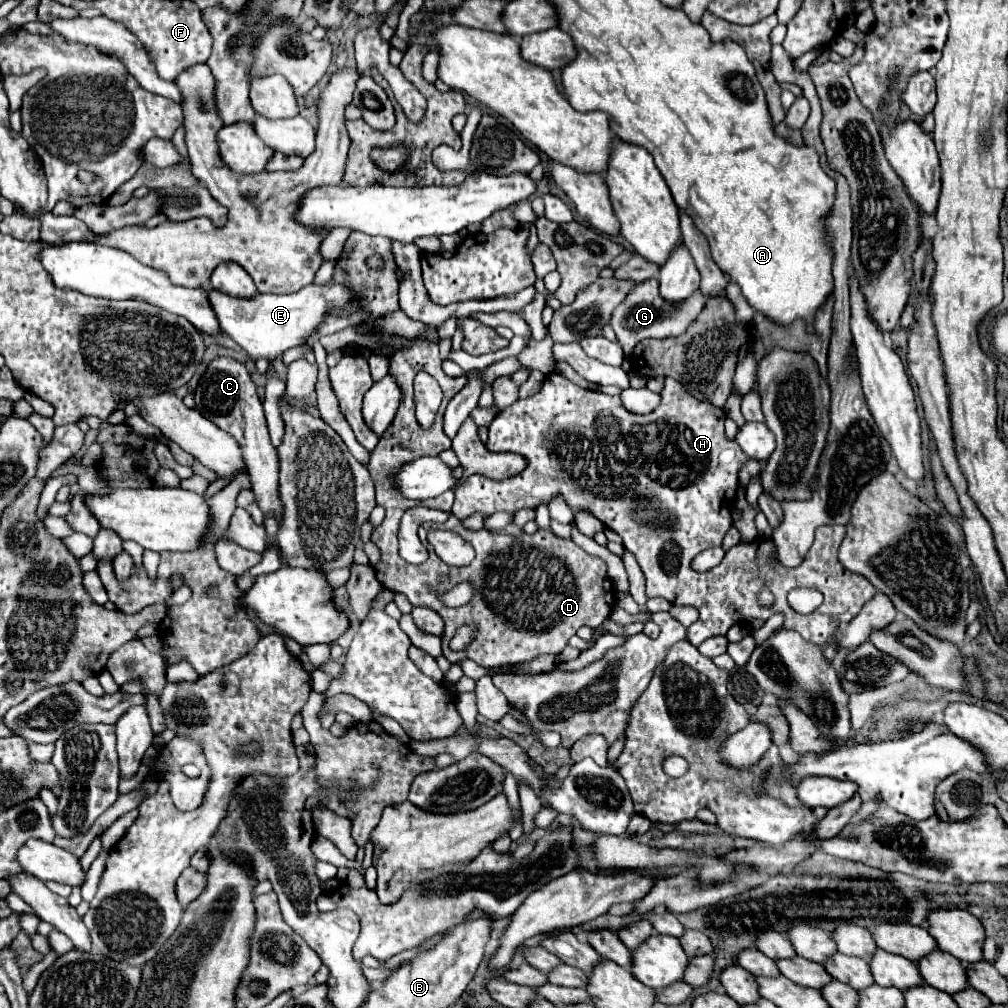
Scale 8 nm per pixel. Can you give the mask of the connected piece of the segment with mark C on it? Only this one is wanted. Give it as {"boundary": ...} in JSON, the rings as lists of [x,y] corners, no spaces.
{"boundary":[[[226,357],[214,359],[208,365],[204,377],[200,379],[200,383],[196,387],[194,401],[196,401],[196,411],[200,415],[210,419],[214,425],[224,429],[238,441],[238,445],[242,447],[242,453],[244,453],[254,499],[256,499],[260,511],[264,513],[264,517],[268,517],[272,513],[274,519],[280,523],[284,509],[282,509],[282,501],[280,501],[280,493],[278,493],[278,455],[270,443],[262,401],[258,399],[256,387],[252,383],[246,367],[234,359],[226,359]]]}

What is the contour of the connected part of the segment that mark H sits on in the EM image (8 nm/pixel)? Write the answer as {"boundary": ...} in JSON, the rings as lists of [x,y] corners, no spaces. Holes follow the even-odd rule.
{"boundary":[[[546,375],[548,379],[542,383],[540,391],[528,399],[518,399],[510,407],[502,409],[498,417],[490,425],[488,451],[494,453],[518,453],[526,459],[526,469],[520,475],[510,479],[494,481],[484,475],[470,475],[456,487],[456,501],[452,513],[458,519],[466,519],[476,511],[484,511],[488,515],[496,511],[516,513],[518,509],[536,509],[540,503],[548,503],[554,495],[564,495],[574,513],[586,509],[594,513],[608,529],[616,531],[624,547],[636,557],[644,577],[646,577],[646,597],[664,597],[672,605],[690,605],[698,609],[698,620],[687,629],[688,641],[692,645],[700,645],[708,637],[726,635],[726,631],[738,623],[748,625],[752,619],[768,621],[774,613],[784,613],[784,623],[780,629],[798,631],[806,641],[814,645],[828,643],[840,623],[852,621],[860,609],[876,595],[874,585],[848,569],[844,569],[838,561],[838,547],[846,535],[844,525],[828,525],[816,529],[816,539],[806,553],[802,565],[788,569],[780,565],[776,553],[776,543],[772,539],[756,537],[750,543],[738,543],[726,551],[721,563],[706,571],[696,573],[690,569],[690,561],[698,555],[698,551],[722,545],[726,531],[733,525],[732,502],[738,489],[738,465],[746,463],[746,453],[724,439],[724,419],[726,413],[722,409],[714,409],[710,403],[700,403],[678,385],[678,381],[670,379],[670,389],[662,391],[664,403],[660,403],[648,415],[632,415],[622,409],[618,395],[602,395],[598,391],[582,389],[570,383],[564,375]],[[760,587],[768,587],[776,603],[770,609],[760,607],[757,593]],[[794,587],[816,589],[824,595],[824,603],[814,611],[814,615],[798,615],[786,601],[786,595]]]}

